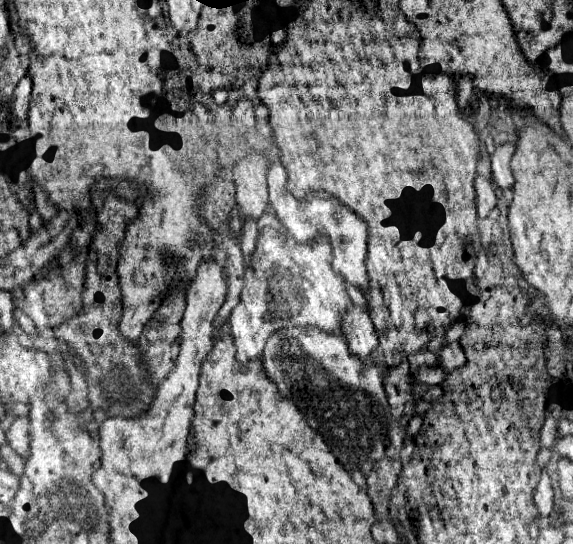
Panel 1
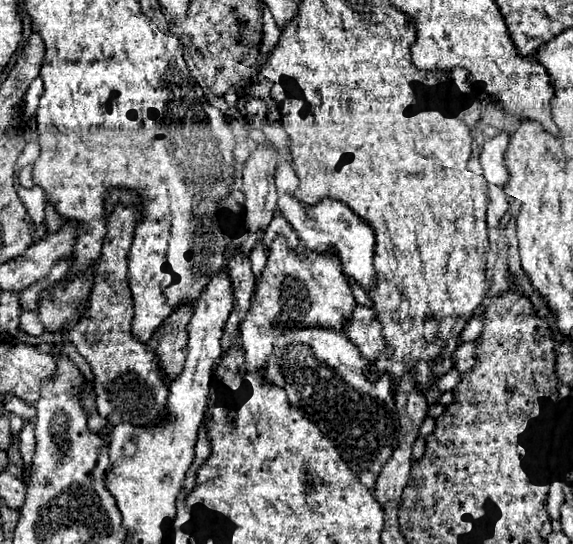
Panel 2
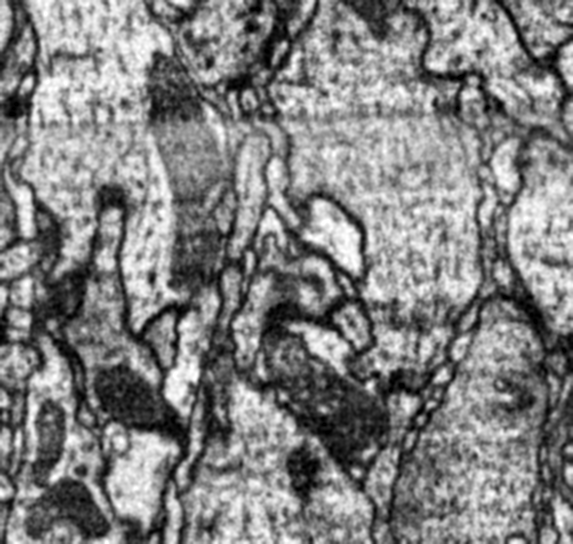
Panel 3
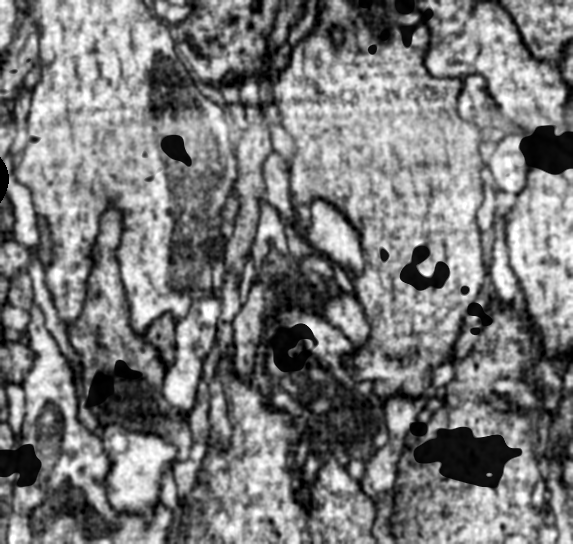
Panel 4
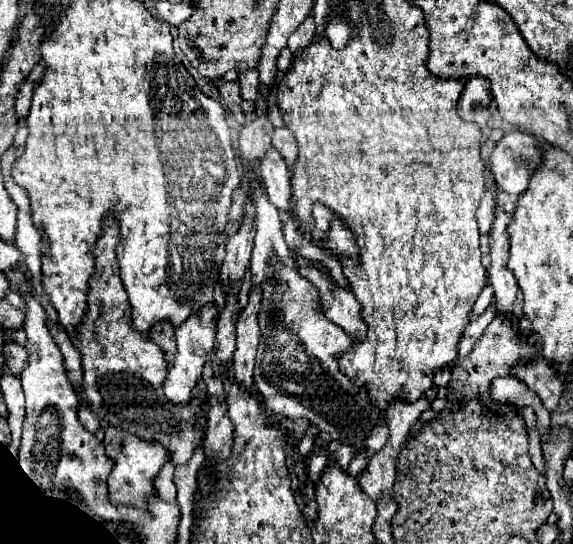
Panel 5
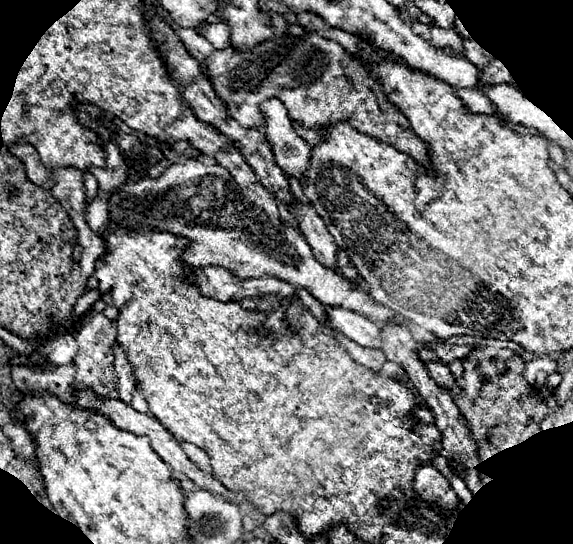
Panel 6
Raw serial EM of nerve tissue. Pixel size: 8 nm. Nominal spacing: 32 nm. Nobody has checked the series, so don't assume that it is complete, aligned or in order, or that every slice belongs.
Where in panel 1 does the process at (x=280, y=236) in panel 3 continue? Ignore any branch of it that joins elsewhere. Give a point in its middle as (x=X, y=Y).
(x=268, y=220)

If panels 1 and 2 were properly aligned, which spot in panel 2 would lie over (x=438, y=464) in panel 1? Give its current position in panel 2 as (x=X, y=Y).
(x=447, y=469)

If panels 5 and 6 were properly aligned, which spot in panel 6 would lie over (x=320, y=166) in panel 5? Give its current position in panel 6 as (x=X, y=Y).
(x=328, y=365)

